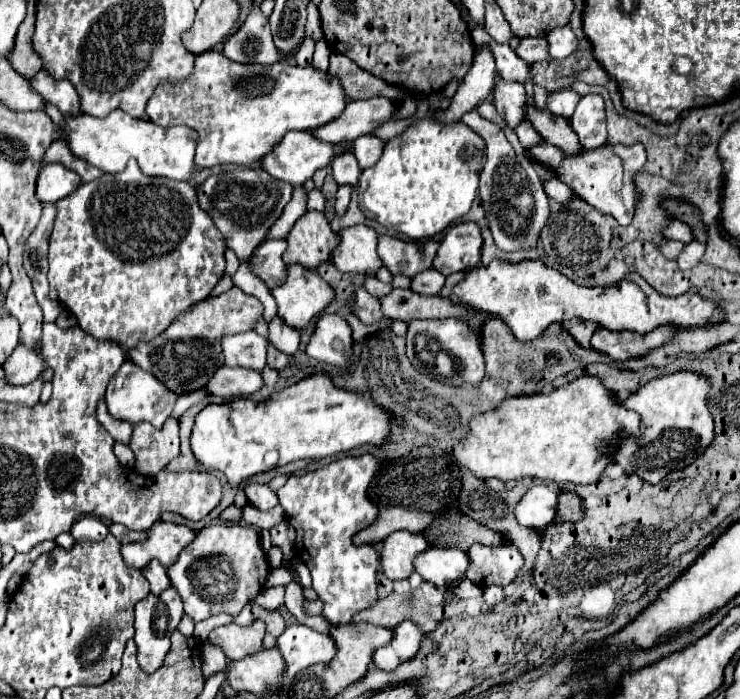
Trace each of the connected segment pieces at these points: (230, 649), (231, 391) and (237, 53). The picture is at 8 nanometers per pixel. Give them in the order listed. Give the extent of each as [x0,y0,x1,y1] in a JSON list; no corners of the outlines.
[[207,620,265,662],[207,366,265,400],[223,10,279,64]]

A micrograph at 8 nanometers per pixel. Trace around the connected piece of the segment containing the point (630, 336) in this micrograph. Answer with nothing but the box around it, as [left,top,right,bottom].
[591,326,679,362]

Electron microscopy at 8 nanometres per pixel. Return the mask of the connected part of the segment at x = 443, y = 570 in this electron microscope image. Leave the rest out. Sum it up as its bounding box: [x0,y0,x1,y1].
[415,548,469,588]

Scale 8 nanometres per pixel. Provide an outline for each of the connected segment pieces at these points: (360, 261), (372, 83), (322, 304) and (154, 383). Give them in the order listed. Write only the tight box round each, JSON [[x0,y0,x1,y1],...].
[[331,226,383,276],[329,54,413,100],[271,266,335,328],[105,360,177,428]]

